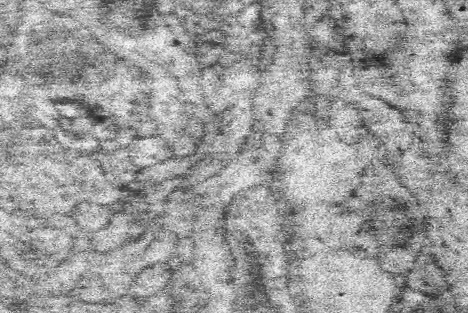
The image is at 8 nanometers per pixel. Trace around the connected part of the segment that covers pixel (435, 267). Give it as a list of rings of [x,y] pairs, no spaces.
[[[424,249],[413,262],[408,277],[408,286],[423,290],[426,294],[449,296],[445,271],[436,262],[433,254]]]

